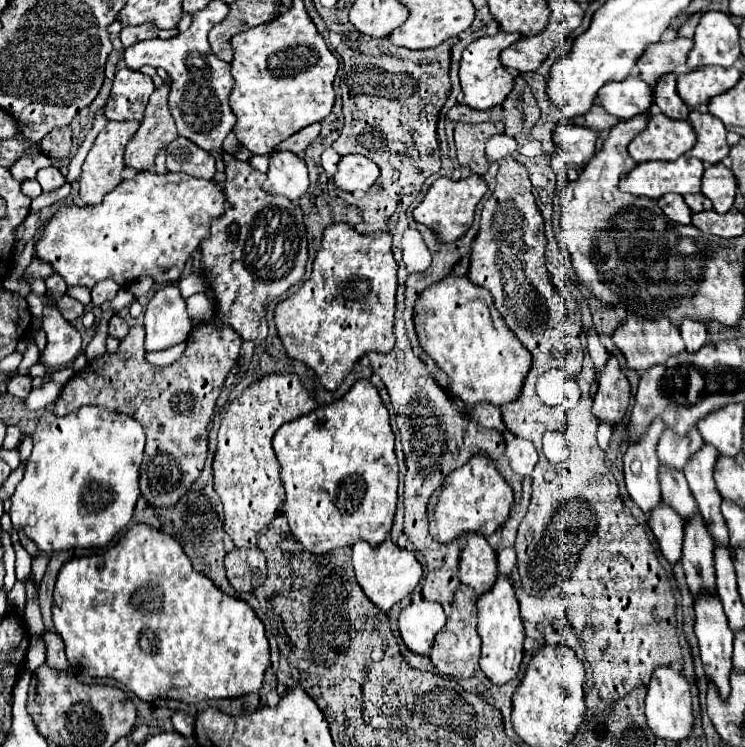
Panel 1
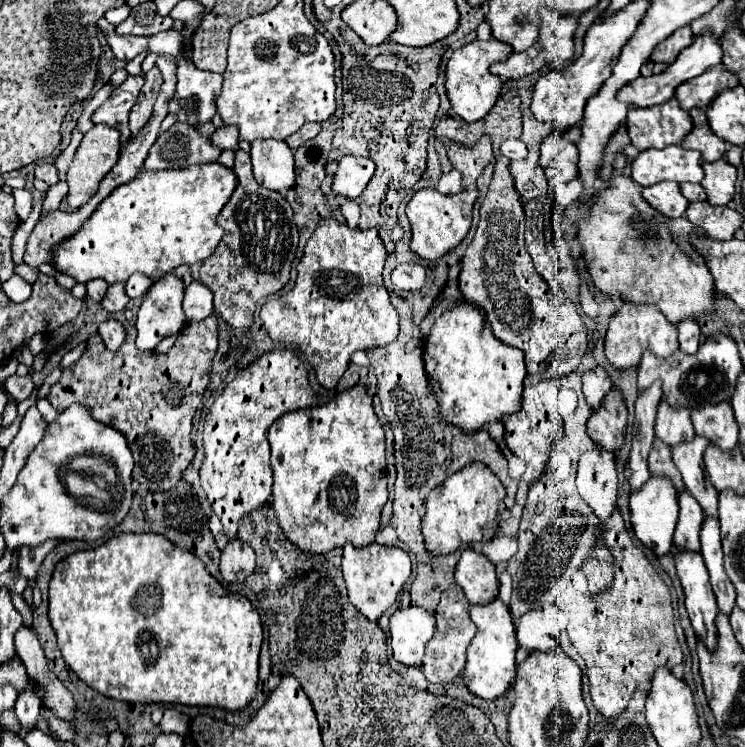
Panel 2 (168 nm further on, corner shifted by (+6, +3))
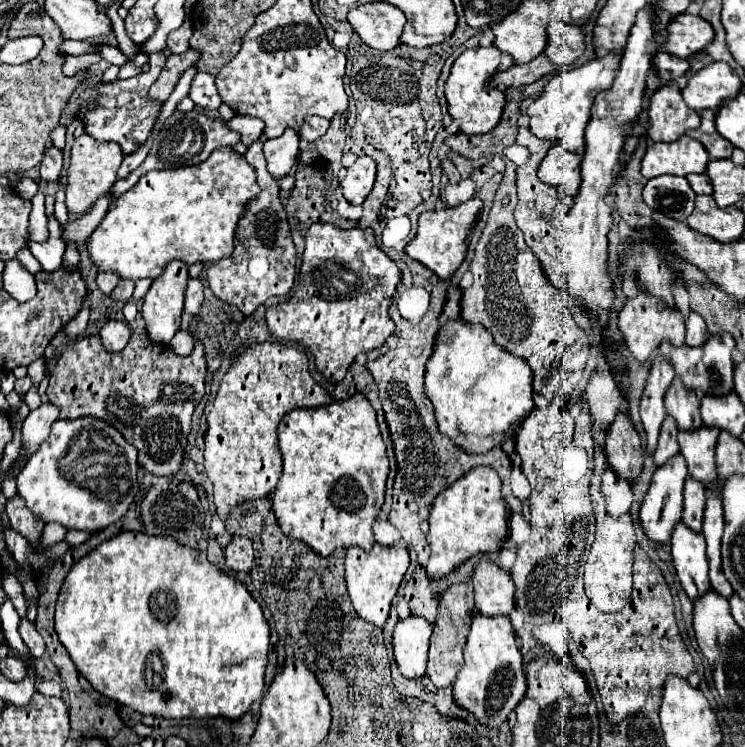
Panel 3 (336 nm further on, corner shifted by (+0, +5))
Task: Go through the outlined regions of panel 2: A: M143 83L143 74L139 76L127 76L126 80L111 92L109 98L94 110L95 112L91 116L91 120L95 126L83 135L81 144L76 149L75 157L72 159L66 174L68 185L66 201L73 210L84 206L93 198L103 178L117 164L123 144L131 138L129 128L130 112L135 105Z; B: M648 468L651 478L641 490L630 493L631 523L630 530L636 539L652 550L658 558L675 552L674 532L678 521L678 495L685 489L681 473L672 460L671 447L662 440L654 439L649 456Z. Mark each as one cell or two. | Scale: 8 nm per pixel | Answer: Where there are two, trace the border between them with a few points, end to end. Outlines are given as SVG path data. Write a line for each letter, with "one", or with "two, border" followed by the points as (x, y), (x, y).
A: two, border (94, 124), (105, 123), (116, 127), (119, 139), (123, 143)
B: two, border (652, 476), (666, 477), (679, 493)

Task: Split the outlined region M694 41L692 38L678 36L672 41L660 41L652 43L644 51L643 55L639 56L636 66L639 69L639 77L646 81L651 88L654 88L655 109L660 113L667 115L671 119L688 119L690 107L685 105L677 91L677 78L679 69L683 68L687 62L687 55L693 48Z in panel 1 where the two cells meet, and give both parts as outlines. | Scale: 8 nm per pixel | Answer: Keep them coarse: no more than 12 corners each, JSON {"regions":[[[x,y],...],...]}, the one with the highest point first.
{"regions":[[[681,36],[652,43],[637,61],[639,77],[659,77],[683,68],[693,44]],[[678,73],[657,79],[655,109],[671,119],[688,119],[679,96]]]}

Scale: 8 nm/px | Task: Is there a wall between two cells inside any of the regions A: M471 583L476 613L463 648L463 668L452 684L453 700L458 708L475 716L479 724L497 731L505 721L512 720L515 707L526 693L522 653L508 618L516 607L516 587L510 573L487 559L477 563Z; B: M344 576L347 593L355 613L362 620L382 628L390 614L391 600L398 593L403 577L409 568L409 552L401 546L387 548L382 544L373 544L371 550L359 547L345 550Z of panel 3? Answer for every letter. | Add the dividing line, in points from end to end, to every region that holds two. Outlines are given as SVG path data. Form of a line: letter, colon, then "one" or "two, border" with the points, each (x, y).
A: two, border (476, 613), (505, 615), (507, 617)
B: one

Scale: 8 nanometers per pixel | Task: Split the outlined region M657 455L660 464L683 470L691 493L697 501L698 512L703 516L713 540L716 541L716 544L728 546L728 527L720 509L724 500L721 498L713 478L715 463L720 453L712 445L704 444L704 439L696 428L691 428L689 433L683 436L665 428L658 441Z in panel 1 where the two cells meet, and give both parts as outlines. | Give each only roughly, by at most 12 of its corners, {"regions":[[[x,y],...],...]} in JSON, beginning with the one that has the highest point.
{"regions":[[[665,428],[660,464],[683,470],[704,439],[696,428],[683,436]],[[703,444],[683,474],[716,544],[728,546],[713,473],[720,453]]]}

